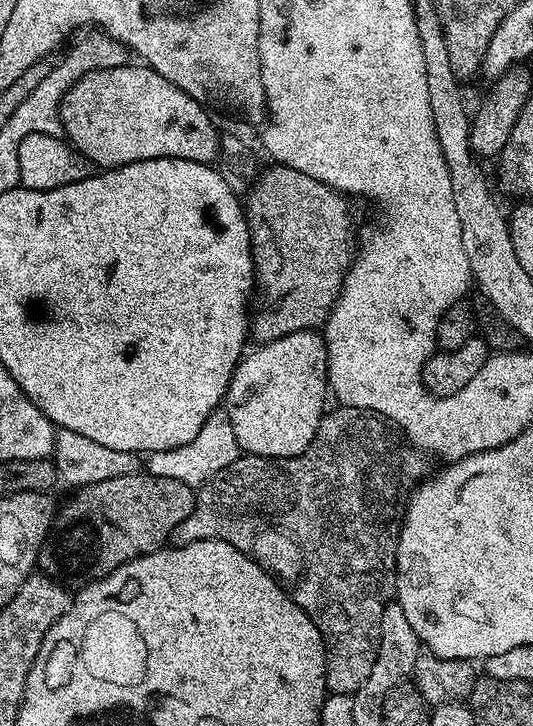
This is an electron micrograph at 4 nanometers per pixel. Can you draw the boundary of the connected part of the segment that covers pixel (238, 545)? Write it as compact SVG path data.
M336 406L333 412L332 409L325 411L315 438L302 454L297 456L241 454L237 460L230 462L220 472L214 472L210 479L203 481L196 492L194 510L190 518L186 518L180 524L178 536L181 536L184 544L195 544L198 540L226 542L242 554L249 556L262 571L268 573L283 588L285 594L305 612L310 622L314 622L314 626L324 637L324 665L326 666L328 692L337 696L346 696L357 692L362 682L370 678L370 670L374 670L374 662L378 658L382 610L386 610L386 606L393 603L396 594L396 551L400 541L400 528L404 524L404 510L416 485L425 479L424 460L426 460L425 453L412 447L399 431L390 427L389 421L381 418L377 413L362 408Z

